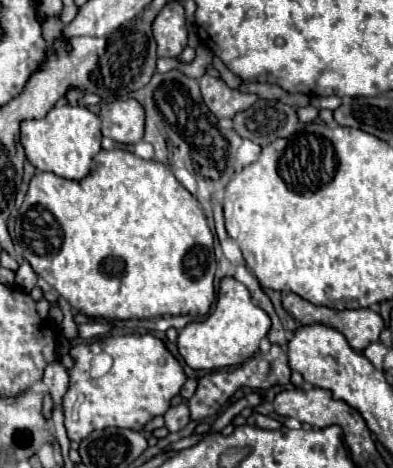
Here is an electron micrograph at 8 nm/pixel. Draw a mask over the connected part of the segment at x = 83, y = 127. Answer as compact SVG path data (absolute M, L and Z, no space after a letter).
M56 106L40 120L28 120L22 124L22 146L26 158L42 172L54 172L56 176L82 180L90 168L94 156L100 152L100 118L84 106Z

